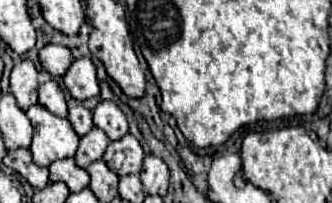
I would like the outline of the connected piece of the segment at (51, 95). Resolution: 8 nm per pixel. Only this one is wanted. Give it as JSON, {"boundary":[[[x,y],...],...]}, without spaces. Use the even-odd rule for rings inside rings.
{"boundary":[[[46,81],[44,85],[40,85],[38,89],[38,103],[44,105],[50,113],[58,115],[58,117],[66,117],[68,109],[66,109],[66,99],[62,89],[58,87],[56,81]]]}

